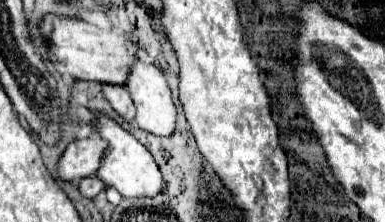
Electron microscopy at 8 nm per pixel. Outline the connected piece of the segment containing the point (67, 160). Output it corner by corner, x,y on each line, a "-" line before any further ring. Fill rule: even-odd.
97,134
83,140
73,140
57,162
57,176
61,180
79,180
99,170
99,160
107,142

